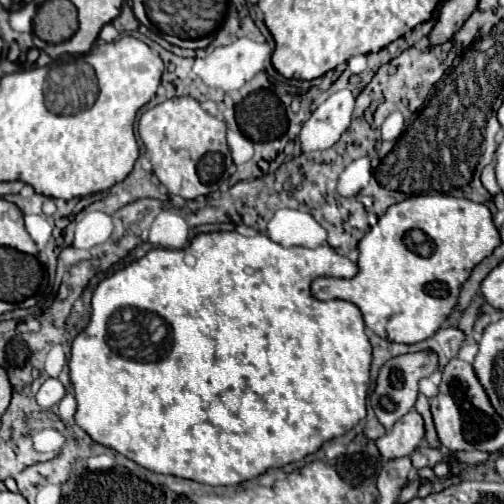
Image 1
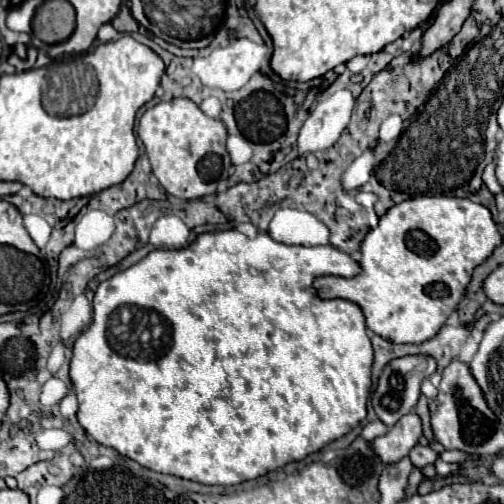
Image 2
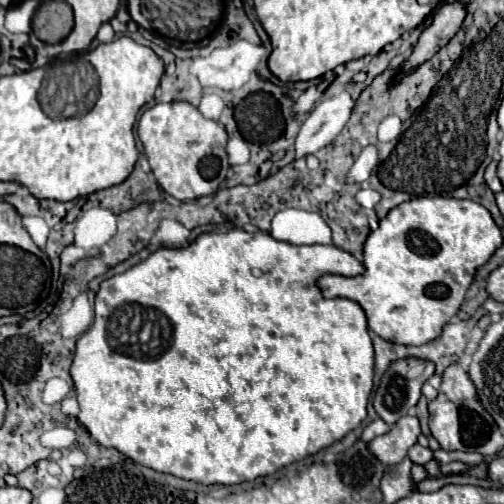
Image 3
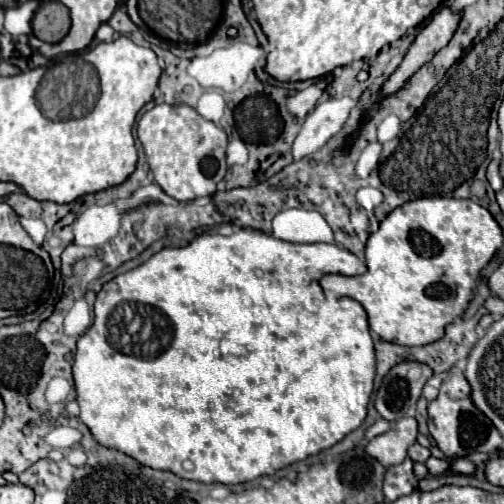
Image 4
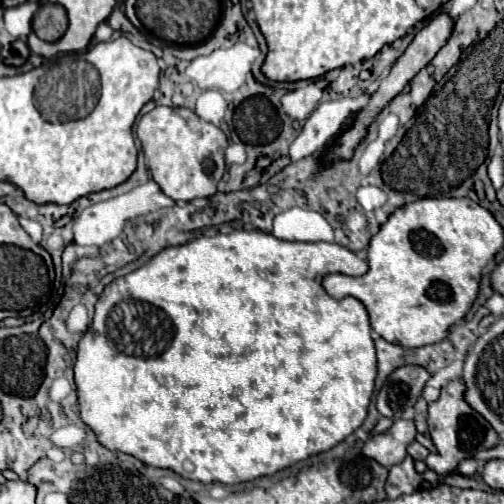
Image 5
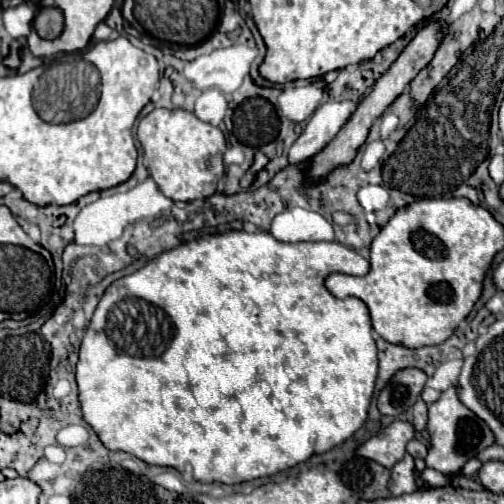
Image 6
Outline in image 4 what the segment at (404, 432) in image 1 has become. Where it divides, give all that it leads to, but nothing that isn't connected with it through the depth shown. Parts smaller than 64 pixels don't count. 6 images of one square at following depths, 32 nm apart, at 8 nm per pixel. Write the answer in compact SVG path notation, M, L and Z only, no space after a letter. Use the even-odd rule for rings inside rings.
M400 418L386 434L372 438L366 444L366 452L374 456L382 466L400 464L406 458L406 450L416 442L418 422L416 418Z

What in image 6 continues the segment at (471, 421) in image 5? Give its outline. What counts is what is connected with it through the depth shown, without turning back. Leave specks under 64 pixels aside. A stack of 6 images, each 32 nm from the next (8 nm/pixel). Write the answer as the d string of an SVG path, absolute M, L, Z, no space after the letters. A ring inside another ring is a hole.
M452 384L448 390L442 392L440 400L436 400L434 404L428 406L428 432L430 432L430 444L432 448L428 450L428 456L426 456L426 466L428 468L434 468L446 476L452 476L452 474L458 474L460 468L464 466L464 462L468 458L474 458L478 454L478 446L482 448L488 448L494 444L494 432L488 428L488 424L484 420L480 420L474 412L470 412L460 400L458 400L458 386Z

